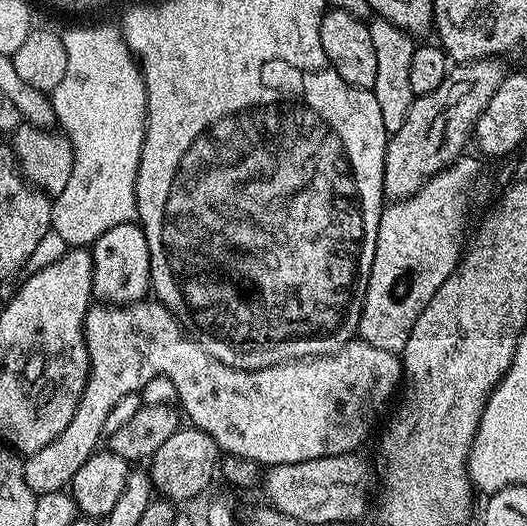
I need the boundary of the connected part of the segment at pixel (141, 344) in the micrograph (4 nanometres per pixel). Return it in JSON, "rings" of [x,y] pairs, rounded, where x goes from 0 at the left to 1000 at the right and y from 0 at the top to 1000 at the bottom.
{"rings":[[[298,570],[245,574],[237,582],[180,578],[173,591],[157,597],[157,643],[165,648],[173,709],[165,713],[165,738],[146,768],[146,783],[139,783],[139,798],[131,798],[123,821],[116,821],[108,837],[44,871],[47,920],[55,920],[68,943],[125,933],[154,882],[190,854],[188,831],[197,831],[199,798],[222,760],[245,747],[266,747],[275,730],[298,715],[328,722],[340,747],[338,770],[353,793],[355,787],[362,793],[361,808],[400,825],[423,863],[465,867],[501,890],[679,857],[679,848],[702,829],[750,732],[753,741],[767,724],[759,675],[708,662],[708,654],[687,646],[660,650],[636,673],[564,681],[558,688],[518,692],[493,703],[429,696],[419,684],[397,677],[397,669],[389,669],[389,662],[381,662],[381,654]]]}

